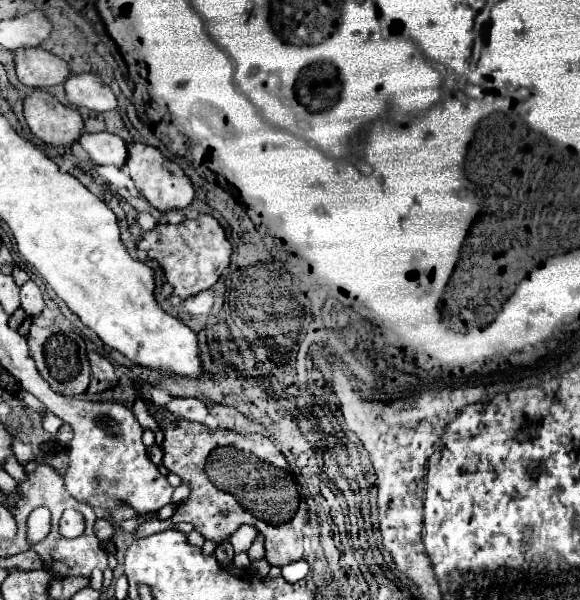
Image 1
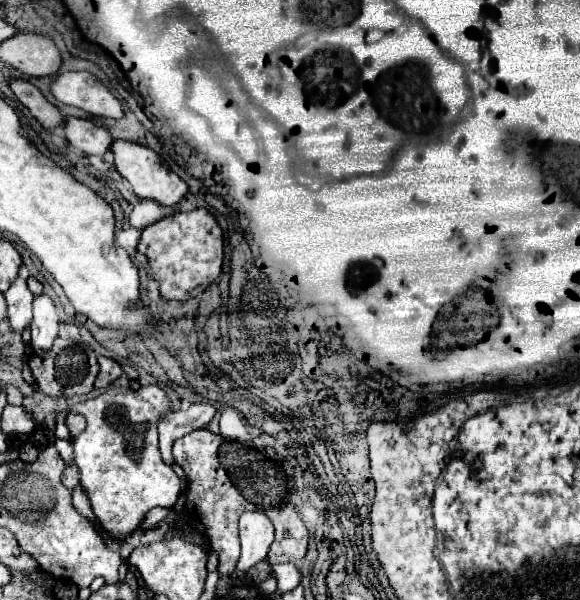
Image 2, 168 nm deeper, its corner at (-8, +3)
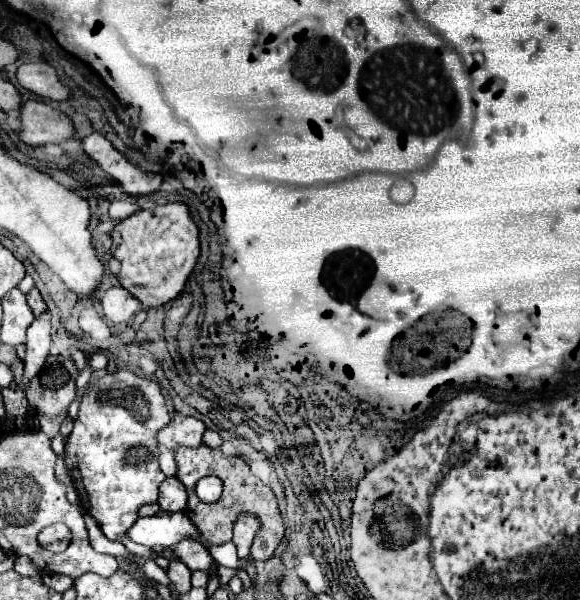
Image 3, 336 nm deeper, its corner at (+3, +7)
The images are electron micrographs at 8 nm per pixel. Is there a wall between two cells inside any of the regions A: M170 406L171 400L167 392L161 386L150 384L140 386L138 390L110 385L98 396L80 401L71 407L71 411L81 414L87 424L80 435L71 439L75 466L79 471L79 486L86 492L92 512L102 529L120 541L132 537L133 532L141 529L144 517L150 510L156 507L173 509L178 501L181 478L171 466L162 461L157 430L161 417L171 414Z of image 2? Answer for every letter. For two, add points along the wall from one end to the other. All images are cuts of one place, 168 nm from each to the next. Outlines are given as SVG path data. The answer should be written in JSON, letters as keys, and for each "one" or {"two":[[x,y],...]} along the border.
{"A":"one"}

